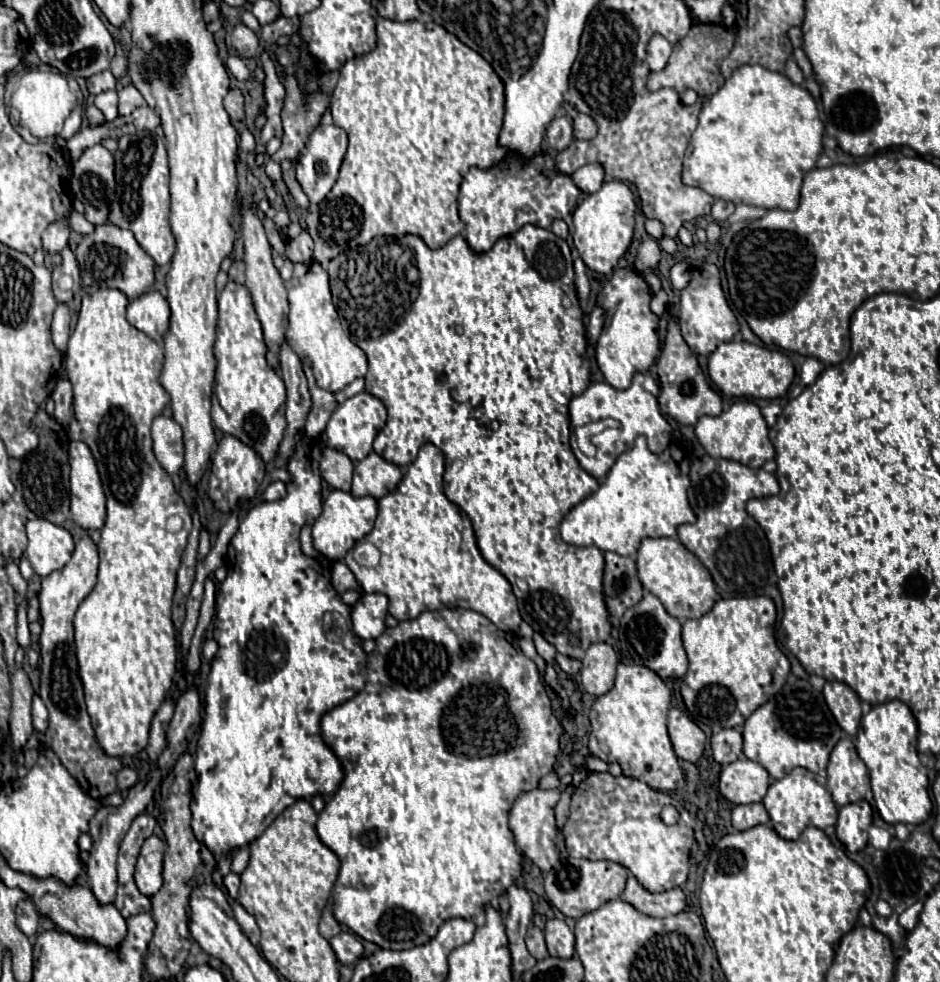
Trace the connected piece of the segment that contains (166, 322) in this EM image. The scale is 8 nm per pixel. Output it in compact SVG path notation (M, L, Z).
M148 291L142 297L132 299L128 305L128 321L162 345L170 327L170 307L166 297L158 291Z

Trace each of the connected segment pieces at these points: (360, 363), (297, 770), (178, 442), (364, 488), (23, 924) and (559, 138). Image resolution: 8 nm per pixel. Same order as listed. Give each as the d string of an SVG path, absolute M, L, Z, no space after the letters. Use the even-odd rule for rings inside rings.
M294 263L294 275L290 281L286 281L286 291L290 301L286 339L300 361L306 361L310 365L316 377L316 385L336 393L356 377L364 377L368 369L366 353L358 345L354 345L342 331L338 313L330 297L328 273L318 263Z
M304 437L288 463L292 473L288 495L272 503L260 501L248 509L230 541L228 577L216 591L214 639L218 641L218 653L206 687L206 715L196 747L198 791L192 807L192 831L216 855L254 841L288 801L310 799L318 793L328 797L342 781L342 765L322 741L320 719L340 703L340 697L348 701L364 689L366 653L362 639L352 633L352 607L342 603L330 575L300 549L302 525L312 525L314 515L322 513L318 461L320 447L316 439ZM320 623L332 623L334 635L326 637Z
M158 415L152 423L154 455L168 475L174 475L184 465L184 443L180 425L164 415Z
M372 451L368 457L354 465L354 481L350 493L354 497L370 495L374 499L380 499L386 493L394 491L400 479L402 471Z
M24 899L16 905L16 921L28 937L34 937L38 933L38 911L32 901Z
M558 115L546 129L546 139L548 139L548 145L550 149L554 151L564 151L570 141L574 139L572 137L572 121L570 117L566 115Z

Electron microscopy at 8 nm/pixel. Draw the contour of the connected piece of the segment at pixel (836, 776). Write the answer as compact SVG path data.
M852 739L836 743L828 761L828 791L836 805L848 805L864 799L870 791L870 777L864 761L858 757Z

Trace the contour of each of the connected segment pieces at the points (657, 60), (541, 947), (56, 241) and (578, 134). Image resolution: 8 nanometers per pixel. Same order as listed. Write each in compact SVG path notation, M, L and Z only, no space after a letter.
M654 33L648 41L648 47L646 47L646 63L650 67L650 71L658 71L658 69L664 69L666 67L666 61L670 57L670 41L664 39L660 33Z
M530 925L530 929L528 929L526 947L528 947L528 953L530 953L536 961L542 961L542 959L548 955L546 943L544 943L544 933L542 933L542 929L538 929L536 925Z
M68 217L50 223L44 233L42 233L42 245L48 253L60 253L66 243L68 243L68 235L70 235L70 227L68 227Z
M578 113L574 119L574 137L576 139L590 139L598 133L598 127L590 115Z

